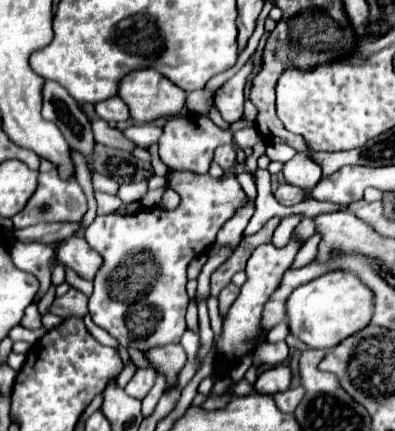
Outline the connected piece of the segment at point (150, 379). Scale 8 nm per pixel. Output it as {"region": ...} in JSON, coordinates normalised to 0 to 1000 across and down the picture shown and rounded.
{"region":[[[359,854],[359,863],[339,868],[334,882],[324,886],[324,896],[319,896],[324,914],[329,914],[329,919],[344,919],[349,928],[359,928],[359,923],[380,910],[380,900],[390,896],[390,872],[395,872],[395,858],[385,858],[385,854],[365,858],[365,854]]]}

